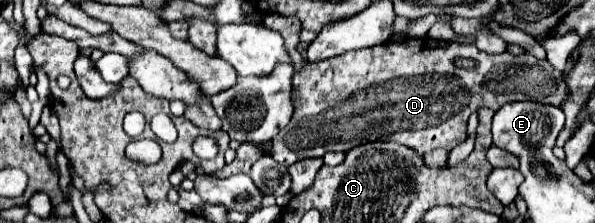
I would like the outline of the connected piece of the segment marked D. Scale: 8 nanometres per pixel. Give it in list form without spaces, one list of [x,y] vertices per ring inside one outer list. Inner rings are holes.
[[[430,36],[404,38],[402,42],[386,42],[384,46],[374,46],[372,50],[356,50],[352,54],[342,54],[340,58],[306,64],[300,72],[294,74],[292,80],[292,122],[270,142],[254,146],[262,146],[266,154],[282,166],[290,166],[304,158],[322,158],[326,152],[332,150],[348,152],[362,142],[374,140],[394,140],[424,156],[430,150],[452,150],[456,144],[464,142],[468,138],[468,116],[480,106],[500,110],[506,102],[522,100],[560,106],[560,102],[564,100],[564,74],[552,68],[546,60],[536,60],[532,54],[486,54],[482,50],[476,50],[476,46],[434,40]],[[456,58],[470,58],[476,62],[476,68],[462,70],[454,64]]]

